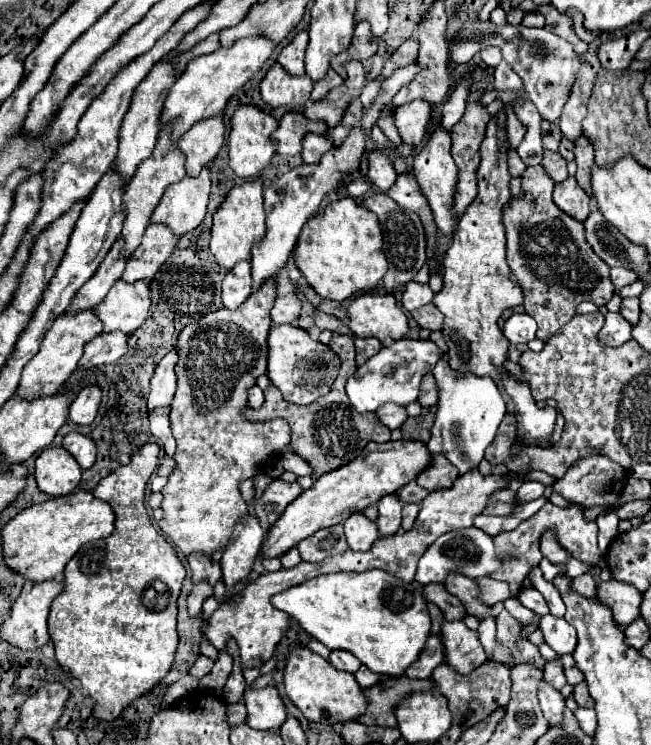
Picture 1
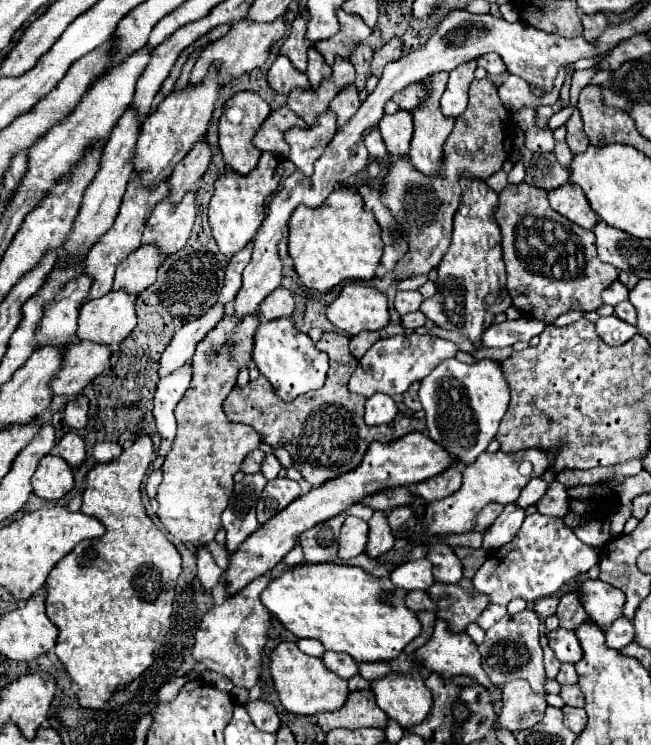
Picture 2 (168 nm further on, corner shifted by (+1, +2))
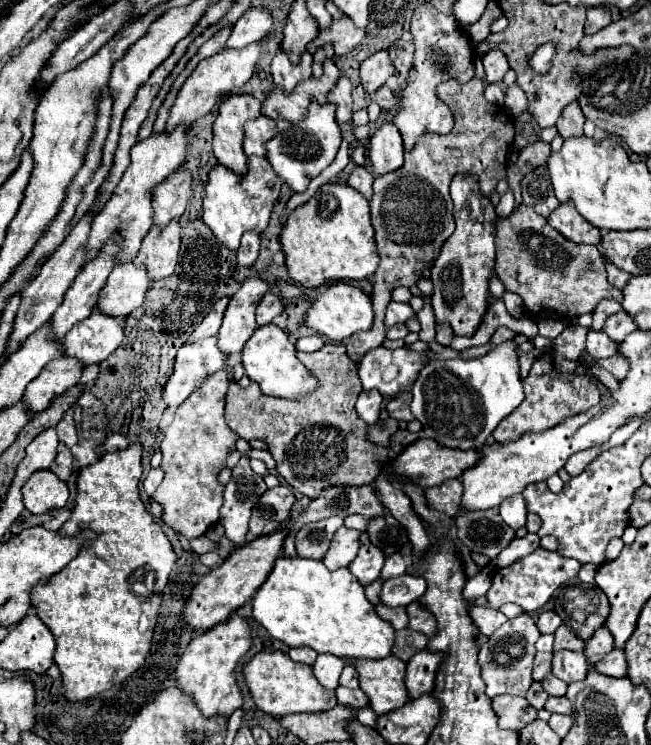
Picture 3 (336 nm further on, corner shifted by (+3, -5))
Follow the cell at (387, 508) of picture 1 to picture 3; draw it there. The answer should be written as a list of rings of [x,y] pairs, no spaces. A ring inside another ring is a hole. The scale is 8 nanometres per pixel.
[[[367,532],[361,534],[361,548],[355,560],[349,564],[349,570],[357,576],[357,580],[367,586],[369,582],[377,580],[381,574],[381,568],[385,564],[385,554],[381,548],[375,548],[367,536]]]

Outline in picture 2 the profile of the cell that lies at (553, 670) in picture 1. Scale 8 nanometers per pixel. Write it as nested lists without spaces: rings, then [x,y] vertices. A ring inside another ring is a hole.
[[[543,647],[543,651],[545,651],[545,659],[543,659],[545,673],[547,673],[547,677],[549,677],[549,679],[555,679],[555,675],[557,675],[557,669],[561,667],[561,663],[557,661],[555,653],[551,651],[551,647]]]

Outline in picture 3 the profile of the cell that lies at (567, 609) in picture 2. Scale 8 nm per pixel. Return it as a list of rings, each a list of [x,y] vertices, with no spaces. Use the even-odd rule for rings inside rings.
[[[559,626],[555,632],[555,650],[575,650],[583,652],[585,640],[567,626]]]

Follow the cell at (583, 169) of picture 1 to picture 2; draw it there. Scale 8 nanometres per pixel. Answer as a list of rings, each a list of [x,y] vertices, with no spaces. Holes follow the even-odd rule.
[[[577,107],[573,109],[573,115],[565,123],[565,127],[567,127],[567,145],[569,145],[569,149],[573,153],[583,153],[589,147],[589,139],[587,139],[585,131],[583,131],[581,113],[579,113]]]

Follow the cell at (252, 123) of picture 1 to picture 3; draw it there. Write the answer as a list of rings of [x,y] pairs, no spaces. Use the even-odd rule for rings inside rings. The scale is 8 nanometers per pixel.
[[[249,94],[229,96],[221,102],[219,116],[213,124],[213,152],[219,164],[235,174],[247,174],[247,156],[243,152],[243,126],[247,120],[261,116],[261,102]]]

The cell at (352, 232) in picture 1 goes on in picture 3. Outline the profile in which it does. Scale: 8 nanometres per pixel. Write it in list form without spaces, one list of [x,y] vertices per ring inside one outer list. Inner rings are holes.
[[[329,182],[321,186],[309,202],[299,206],[287,218],[285,228],[281,232],[281,242],[285,246],[285,258],[287,258],[285,266],[289,270],[289,276],[305,288],[317,288],[325,282],[335,282],[335,280],[363,280],[369,278],[379,266],[375,234],[369,220],[369,202],[347,184]]]

